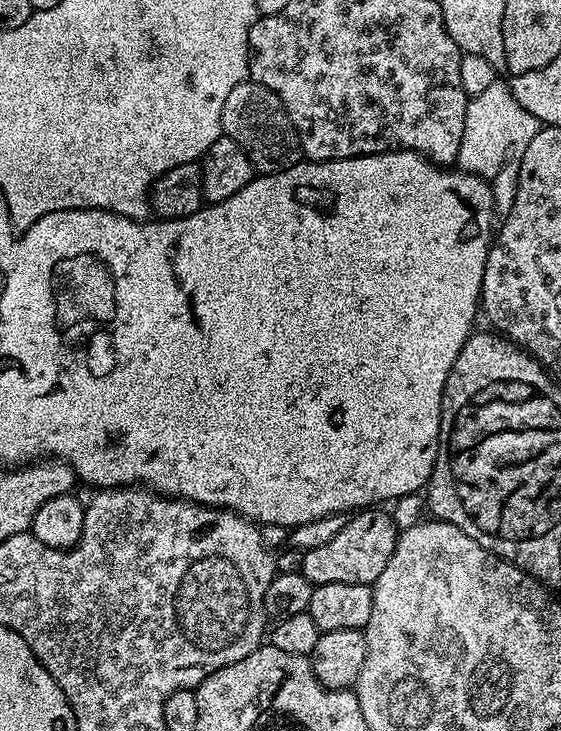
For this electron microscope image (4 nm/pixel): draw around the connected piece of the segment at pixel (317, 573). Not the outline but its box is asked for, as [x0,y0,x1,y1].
[300,506,398,584]

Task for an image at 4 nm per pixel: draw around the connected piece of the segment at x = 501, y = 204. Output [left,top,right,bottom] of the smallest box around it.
[458,83,541,214]

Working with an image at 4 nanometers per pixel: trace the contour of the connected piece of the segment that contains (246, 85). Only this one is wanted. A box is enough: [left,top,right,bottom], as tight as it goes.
[220,78,301,173]

